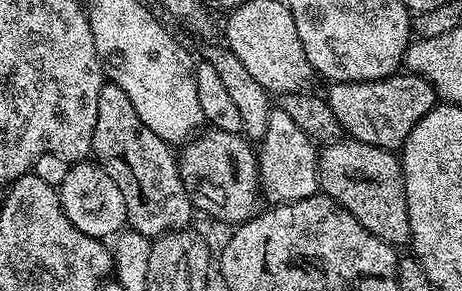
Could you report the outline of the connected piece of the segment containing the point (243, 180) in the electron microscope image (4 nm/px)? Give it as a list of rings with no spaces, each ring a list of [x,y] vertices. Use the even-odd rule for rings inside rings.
[[[208,127],[178,149],[177,159],[185,190],[198,211],[230,226],[244,224],[260,211],[257,152],[240,133]]]

